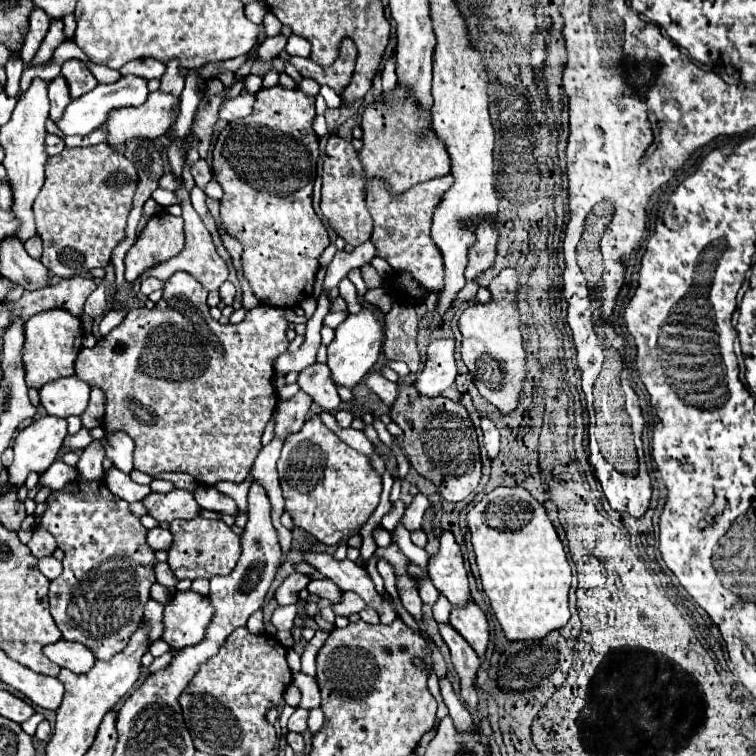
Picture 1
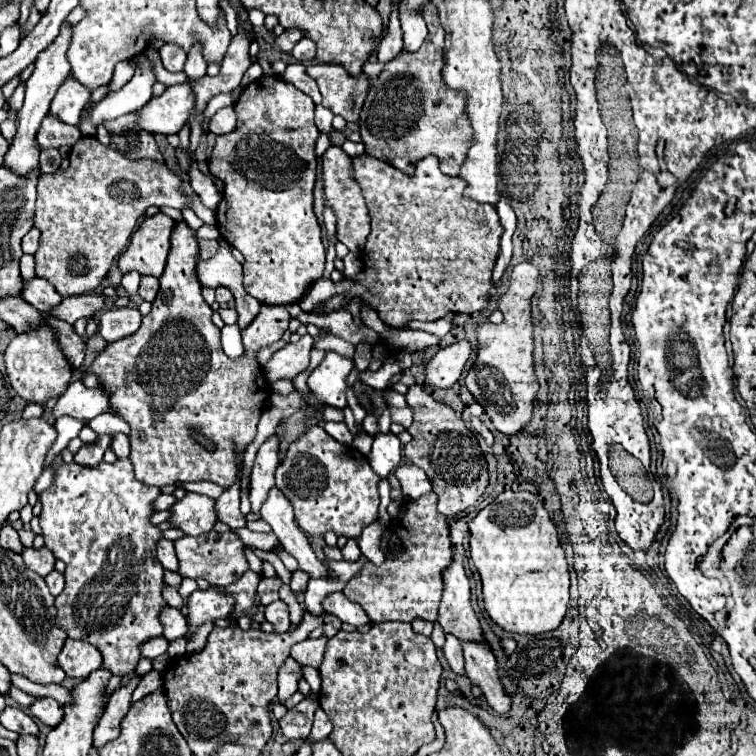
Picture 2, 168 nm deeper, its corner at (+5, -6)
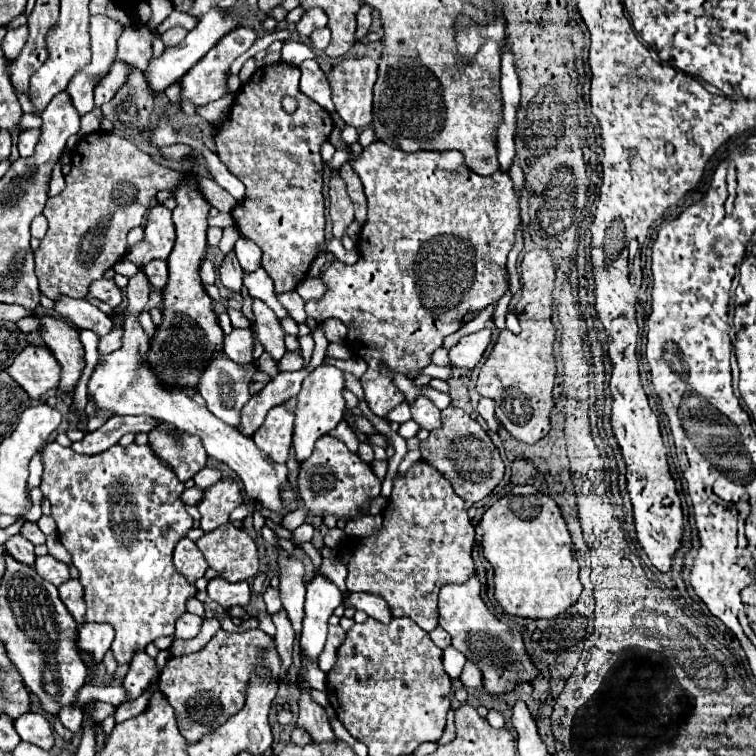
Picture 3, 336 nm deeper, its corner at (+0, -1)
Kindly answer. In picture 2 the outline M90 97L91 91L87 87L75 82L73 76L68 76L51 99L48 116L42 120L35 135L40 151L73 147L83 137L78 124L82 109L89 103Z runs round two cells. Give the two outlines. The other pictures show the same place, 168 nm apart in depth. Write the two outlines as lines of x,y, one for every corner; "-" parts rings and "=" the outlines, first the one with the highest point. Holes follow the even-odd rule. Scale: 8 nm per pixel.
68,76
54,99
51,99
48,116
67,126
78,126
82,109
89,103
90,97
91,91
87,87
75,82
73,76
=
46,116
35,135
35,142
40,151
50,148
73,147
83,137
78,126
67,126
54,118

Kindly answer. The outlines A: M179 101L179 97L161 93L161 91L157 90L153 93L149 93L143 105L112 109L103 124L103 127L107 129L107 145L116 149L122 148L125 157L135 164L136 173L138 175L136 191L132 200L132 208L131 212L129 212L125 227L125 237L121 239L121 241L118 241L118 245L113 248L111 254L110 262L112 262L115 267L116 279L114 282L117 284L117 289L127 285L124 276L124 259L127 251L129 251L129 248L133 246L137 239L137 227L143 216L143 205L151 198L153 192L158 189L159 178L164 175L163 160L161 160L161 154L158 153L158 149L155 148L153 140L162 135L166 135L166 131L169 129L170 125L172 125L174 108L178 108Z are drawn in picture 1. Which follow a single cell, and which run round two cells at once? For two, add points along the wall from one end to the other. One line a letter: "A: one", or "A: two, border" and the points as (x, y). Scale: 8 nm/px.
A: two, border (152, 141), (150, 139), (132, 139), (121, 147)

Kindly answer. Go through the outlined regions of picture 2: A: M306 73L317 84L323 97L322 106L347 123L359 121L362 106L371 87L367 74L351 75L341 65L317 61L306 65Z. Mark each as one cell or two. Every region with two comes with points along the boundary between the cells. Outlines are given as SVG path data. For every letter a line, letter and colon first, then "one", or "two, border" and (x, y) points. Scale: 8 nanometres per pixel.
A: one

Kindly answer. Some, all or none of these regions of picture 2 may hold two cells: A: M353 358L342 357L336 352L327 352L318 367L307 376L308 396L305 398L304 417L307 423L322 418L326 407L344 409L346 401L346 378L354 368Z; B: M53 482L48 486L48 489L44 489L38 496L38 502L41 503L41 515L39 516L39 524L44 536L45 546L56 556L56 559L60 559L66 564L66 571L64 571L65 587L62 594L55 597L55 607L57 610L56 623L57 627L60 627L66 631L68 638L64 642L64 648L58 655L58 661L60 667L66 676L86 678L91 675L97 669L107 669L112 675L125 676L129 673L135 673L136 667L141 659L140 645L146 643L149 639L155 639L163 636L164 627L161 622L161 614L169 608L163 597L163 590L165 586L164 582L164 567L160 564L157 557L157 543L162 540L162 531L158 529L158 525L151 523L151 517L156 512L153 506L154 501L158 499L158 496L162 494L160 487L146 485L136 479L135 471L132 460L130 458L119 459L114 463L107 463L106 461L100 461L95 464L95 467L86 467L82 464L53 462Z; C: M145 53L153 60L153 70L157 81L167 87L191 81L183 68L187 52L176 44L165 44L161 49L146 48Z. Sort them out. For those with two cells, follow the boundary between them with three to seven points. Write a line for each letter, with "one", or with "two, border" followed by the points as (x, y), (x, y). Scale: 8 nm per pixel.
A: one
B: two, border (68, 638), (84, 639), (95, 646), (102, 655), (101, 667)
C: two, border (158, 51), (161, 63), (168, 70), (182, 71)

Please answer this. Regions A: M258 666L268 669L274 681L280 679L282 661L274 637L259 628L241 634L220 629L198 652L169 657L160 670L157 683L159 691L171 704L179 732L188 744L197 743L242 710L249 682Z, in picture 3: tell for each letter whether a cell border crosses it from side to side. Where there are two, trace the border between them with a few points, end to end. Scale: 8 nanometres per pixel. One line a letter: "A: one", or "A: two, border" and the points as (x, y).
A: one

